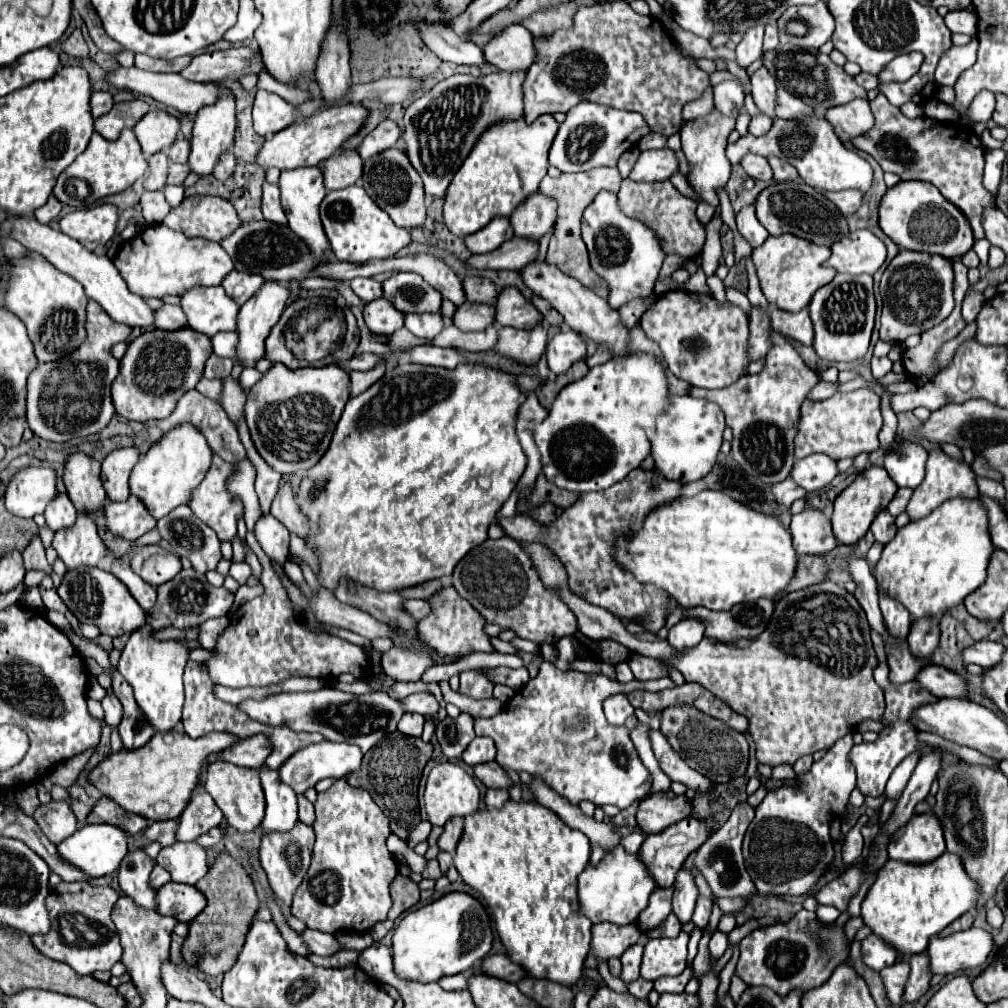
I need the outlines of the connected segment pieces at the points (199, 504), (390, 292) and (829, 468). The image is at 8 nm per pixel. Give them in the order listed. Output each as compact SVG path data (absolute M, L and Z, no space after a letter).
M214 456L214 462L206 473L202 484L190 494L190 510L208 524L220 540L232 540L236 536L236 520L242 516L242 504L232 500L224 488L224 480L232 464Z
M398 272L392 278L388 278L382 284L382 288L384 288L384 298L390 300L394 308L400 310L402 314L440 312L440 304L442 304L440 292L414 272Z
M808 456L804 460L796 460L794 468L790 472L790 478L802 486L806 492L814 492L824 488L826 484L830 484L834 480L834 476L838 474L836 470L836 462L828 460L828 456Z

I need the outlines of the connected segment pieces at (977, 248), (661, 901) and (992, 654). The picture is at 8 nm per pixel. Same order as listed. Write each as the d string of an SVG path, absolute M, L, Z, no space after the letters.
M984 238L984 240L976 240L974 242L974 252L978 254L978 258L980 258L980 264L982 266L986 266L988 264L988 250L990 250L990 246L992 244L988 244L988 240Z
M674 886L670 888L656 888L650 896L650 902L646 906L646 910L640 914L640 918L636 920L640 924L640 930L642 932L648 932L648 928L656 928L660 926L666 916L672 912L670 910L670 900L672 900L672 892L674 892Z
M980 640L974 646L968 646L962 650L962 660L964 660L964 666L978 664L982 668L990 668L992 664L998 664L998 660L1002 660L1002 652L1004 652L1004 646L1000 642Z

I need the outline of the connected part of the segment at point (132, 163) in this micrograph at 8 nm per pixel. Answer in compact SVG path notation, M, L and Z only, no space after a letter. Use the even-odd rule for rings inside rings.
M124 130L118 140L110 142L102 138L98 132L92 134L88 148L80 154L58 178L54 186L54 196L68 206L74 208L90 208L96 200L106 198L110 194L118 194L130 188L138 178L142 178L148 170L148 162L142 156L140 144L136 140L134 130Z

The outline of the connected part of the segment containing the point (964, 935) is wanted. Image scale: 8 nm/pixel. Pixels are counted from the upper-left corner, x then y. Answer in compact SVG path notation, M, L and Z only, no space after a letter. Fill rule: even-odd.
M968 928L946 938L934 936L928 944L930 972L954 974L958 970L976 968L986 962L992 952L992 936L982 928Z

